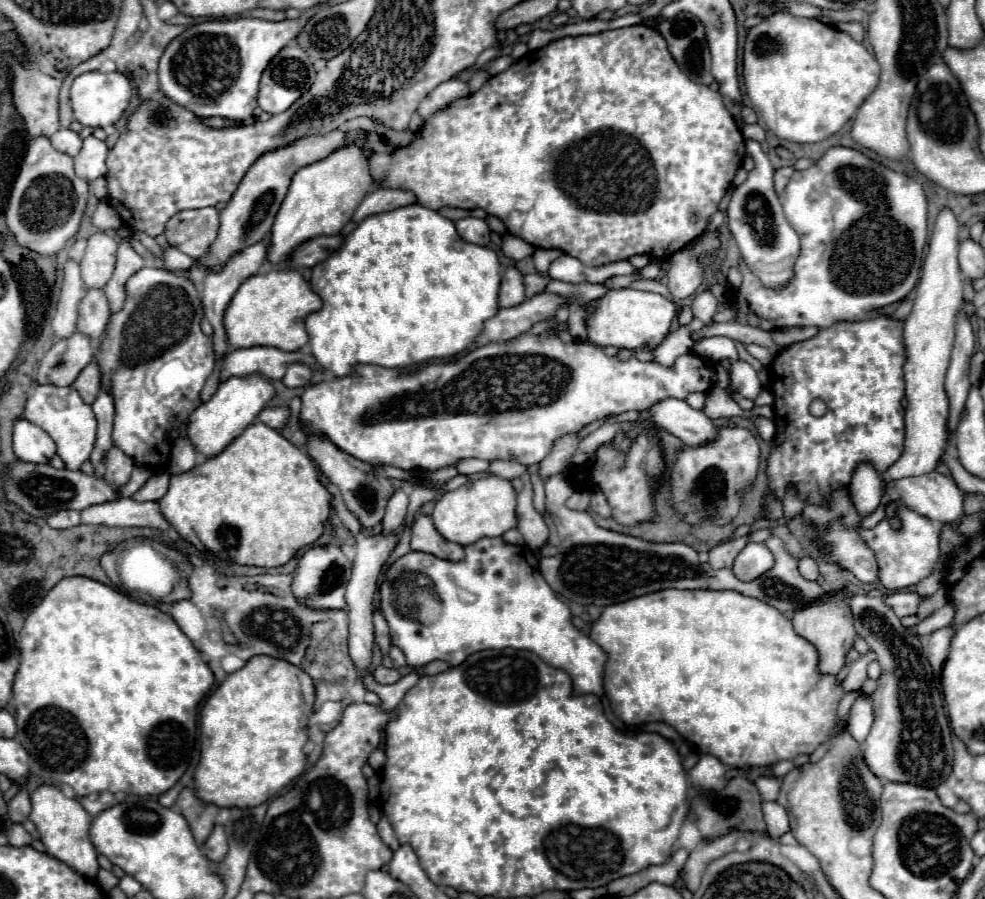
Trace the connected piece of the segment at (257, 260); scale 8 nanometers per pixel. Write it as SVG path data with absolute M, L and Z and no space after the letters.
M261 240L259 244L251 244L247 248L243 248L243 252L237 252L235 256L231 256L231 260L227 260L227 264L223 264L223 270L207 270L205 282L203 282L203 292L201 292L201 300L203 300L203 308L205 308L205 316L213 326L213 344L215 344L215 358L217 358L217 368L213 372L213 376L209 376L209 380L205 382L205 388L201 390L201 402L207 402L215 390L217 390L217 378L219 378L219 366L221 366L221 358L227 352L227 342L225 342L225 328L223 328L223 312L229 304L229 300L233 298L233 294L237 292L237 288L253 274L259 272L261 264L267 260L267 250L269 250L269 240Z

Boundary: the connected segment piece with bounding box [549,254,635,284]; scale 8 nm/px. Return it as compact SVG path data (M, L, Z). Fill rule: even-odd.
M563 254L561 258L557 258L549 268L549 276L553 280L563 280L563 282L573 282L573 284L607 282L613 276L631 274L635 274L635 268L629 262L615 262L615 264L591 268L591 266L583 264L581 260L569 256L569 254Z

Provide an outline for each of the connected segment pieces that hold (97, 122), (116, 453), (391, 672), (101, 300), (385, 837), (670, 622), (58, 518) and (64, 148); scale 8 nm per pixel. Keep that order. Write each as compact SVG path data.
M85 72L81 76L75 78L73 86L71 86L71 106L73 106L73 116L75 120L79 120L83 126L91 126L91 128L107 128L111 124L115 124L121 114L125 112L129 100L131 100L131 84L129 80L121 74L121 72L111 72L111 74L103 74L103 72Z
M113 446L107 456L105 456L105 466L107 466L107 472L105 472L105 478L115 486L123 486L127 484L129 476L131 476L131 470L133 470L133 460L123 452L119 450L117 446Z
M379 666L379 668L375 670L375 680L377 680L379 684L393 684L393 682L397 682L399 678L401 678L401 674L399 674L395 668Z
M89 290L87 296L79 304L79 320L77 330L89 334L91 338L99 338L109 322L109 302L103 290Z
M383 816L381 822L377 824L377 832L379 832L381 840L383 840L393 852L395 852L395 848L399 848L399 842L397 842L397 838L395 838L395 832L393 832L393 828L391 828L391 824L387 822L385 816Z
M669 588L657 592L651 592L651 596L637 596L635 600L625 600L623 604L611 604L611 608L605 608L601 616L593 622L589 638L597 642L605 654L605 670L603 670L603 690L605 696L611 702L613 714L625 722L625 724L649 724L649 722L665 722L673 726L683 738L693 742L699 752L711 754L719 758L725 766L739 768L739 766L765 766L775 764L779 760L793 760L797 754L805 752L811 754L821 742L829 738L829 732L837 718L837 702L845 694L841 686L837 686L835 676L821 676L817 672L817 650L795 634L791 620L771 608L769 604L763 604L757 598L743 596L741 592L715 592L715 590L695 589L679 590Z
M63 510L63 512L55 512L55 514L47 516L47 524L51 528L71 528L71 526L81 524L81 520L79 520L77 510Z
M61 128L57 130L53 136L51 136L51 144L57 152L63 152L63 154L69 154L69 156L75 156L81 148L81 138L77 132L69 130L69 128Z

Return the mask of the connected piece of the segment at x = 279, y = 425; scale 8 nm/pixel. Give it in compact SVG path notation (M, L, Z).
M275 406L275 408L263 408L259 414L259 420L275 430L283 430L291 418L291 412L287 406Z

